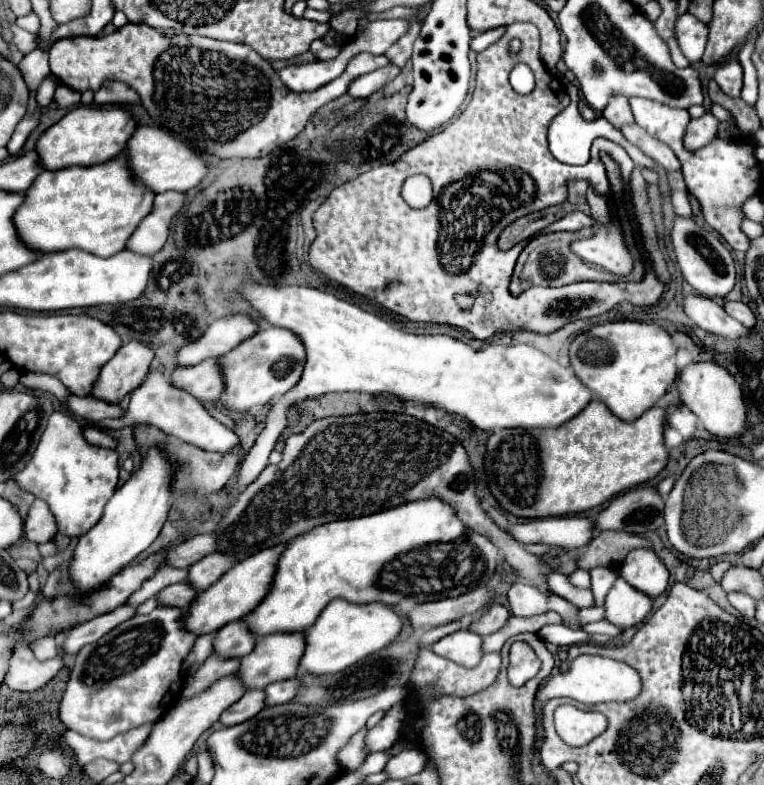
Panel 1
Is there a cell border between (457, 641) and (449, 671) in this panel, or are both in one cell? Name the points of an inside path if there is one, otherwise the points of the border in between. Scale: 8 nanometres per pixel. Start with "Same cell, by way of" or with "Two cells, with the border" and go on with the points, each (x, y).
Two cells, with the border (429, 647), (431, 651), (434, 651), (434, 654), (443, 656), (457, 665), (465, 667), (477, 666), (479, 661), (481, 661), (483, 653)

